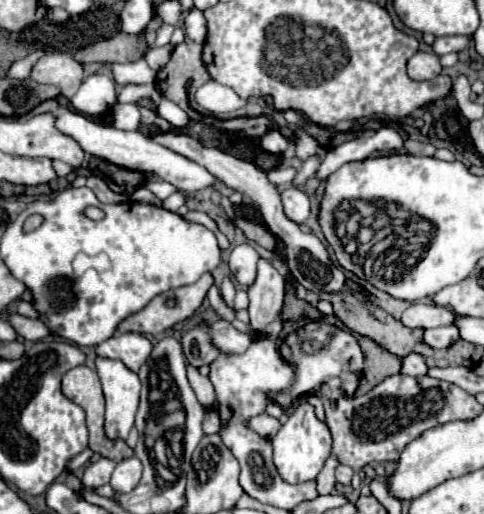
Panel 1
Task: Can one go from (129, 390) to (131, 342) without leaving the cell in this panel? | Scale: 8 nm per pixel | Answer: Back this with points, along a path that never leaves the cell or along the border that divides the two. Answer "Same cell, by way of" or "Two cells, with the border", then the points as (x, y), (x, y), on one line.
Two cells, with the border (97, 356), (121, 360), (121, 362), (123, 362), (125, 366), (128, 366), (131, 370), (133, 370), (133, 372), (138, 373)

